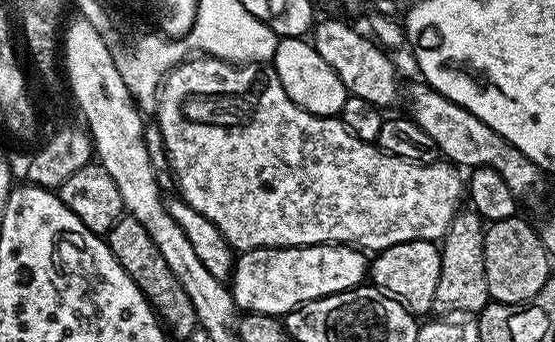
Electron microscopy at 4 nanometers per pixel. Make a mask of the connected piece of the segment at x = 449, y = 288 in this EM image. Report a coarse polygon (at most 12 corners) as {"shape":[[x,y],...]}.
{"shape":[[472,208],[440,243],[433,310],[478,315],[491,301],[483,220]]}

